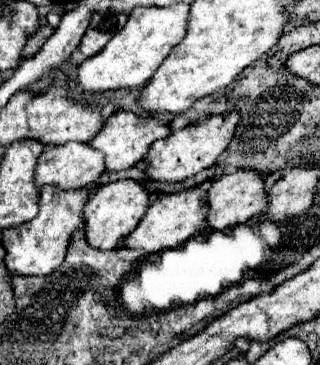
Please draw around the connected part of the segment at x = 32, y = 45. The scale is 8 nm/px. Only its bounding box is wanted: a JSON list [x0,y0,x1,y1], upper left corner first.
[22,26,54,58]

